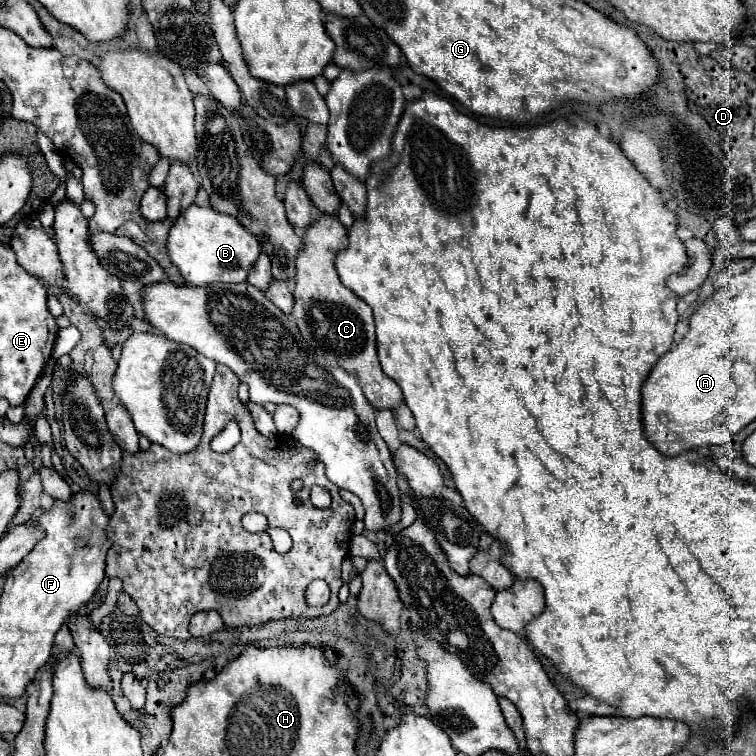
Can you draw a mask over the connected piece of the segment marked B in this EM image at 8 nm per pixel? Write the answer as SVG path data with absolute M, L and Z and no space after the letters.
M192 206L178 216L168 236L168 256L188 282L188 286L204 286L212 282L244 282L246 270L260 256L260 244L236 218L216 212L210 206Z

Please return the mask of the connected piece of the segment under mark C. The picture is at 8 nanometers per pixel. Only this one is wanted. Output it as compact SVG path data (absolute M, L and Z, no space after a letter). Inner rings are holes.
M318 214L314 224L304 234L302 254L296 258L296 288L294 288L294 320L316 350L316 354L328 358L334 366L344 366L360 378L360 386L368 402L378 410L396 410L402 402L400 386L388 378L378 362L376 340L374 340L374 318L368 304L364 304L352 290L348 290L336 272L334 258L348 246L348 232L336 216Z

